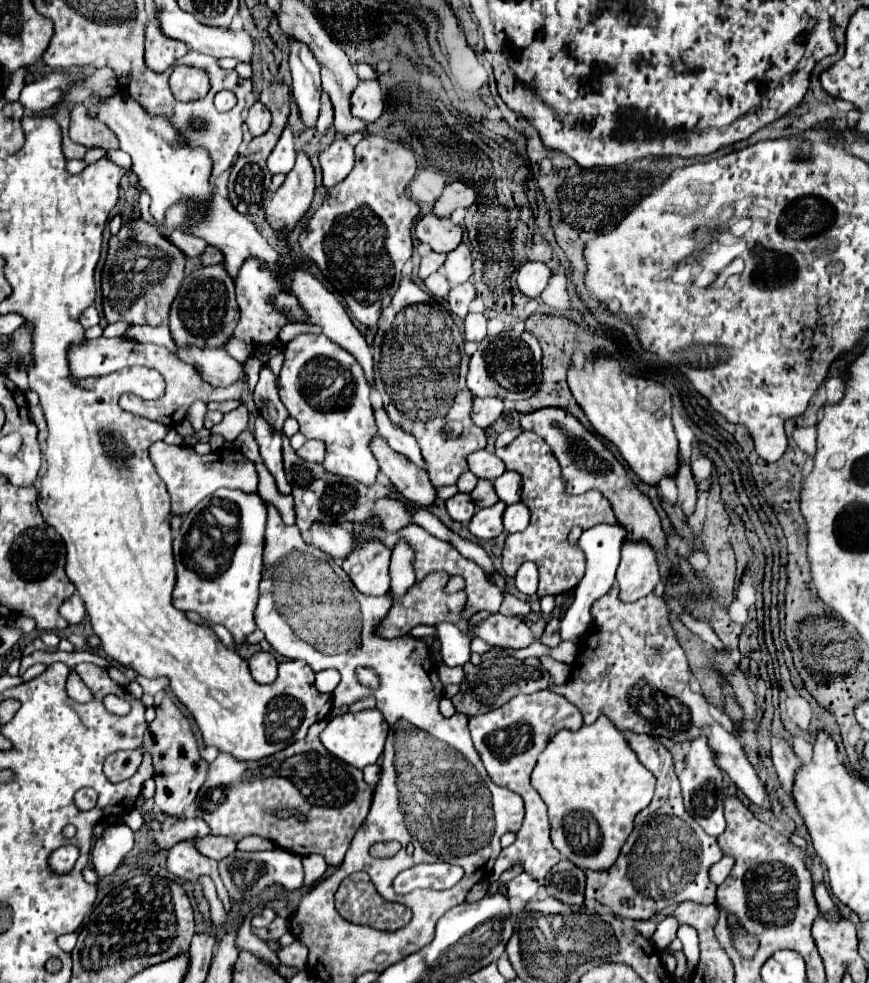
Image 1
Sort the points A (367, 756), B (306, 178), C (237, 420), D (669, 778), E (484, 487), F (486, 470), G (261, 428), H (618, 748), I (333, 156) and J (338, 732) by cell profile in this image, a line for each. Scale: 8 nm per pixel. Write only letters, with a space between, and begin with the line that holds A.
A J
B
C
D
E
F
G
H
I

